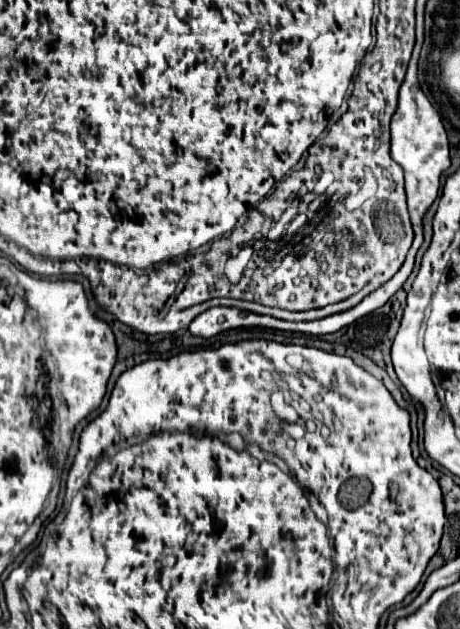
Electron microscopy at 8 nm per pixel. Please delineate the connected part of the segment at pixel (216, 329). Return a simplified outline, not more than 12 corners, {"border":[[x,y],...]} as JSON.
{"border":[[211,308],[193,320],[195,336],[211,338],[241,326],[275,324],[271,316]]}

